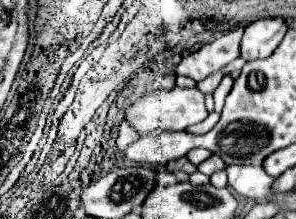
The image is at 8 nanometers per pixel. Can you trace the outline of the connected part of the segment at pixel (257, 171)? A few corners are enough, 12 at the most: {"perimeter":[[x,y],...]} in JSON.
{"perimeter":[[227,166],[229,186],[265,202],[273,178],[261,166]]}

